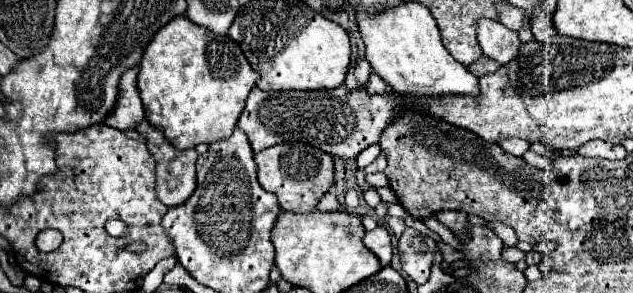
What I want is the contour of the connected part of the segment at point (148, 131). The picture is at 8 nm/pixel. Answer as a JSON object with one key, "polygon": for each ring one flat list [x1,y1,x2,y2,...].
{"polygon":[[146,120,140,122,136,126,136,130,146,138,146,146,148,146,150,154,156,160,156,194,158,194,158,200,162,204,166,204,168,208,184,204,184,200,188,200,188,196,196,190,196,170,194,170,194,164,196,164,198,152,196,150,186,150,186,152,176,150,162,136,160,128,152,128,152,124,148,124]]}

